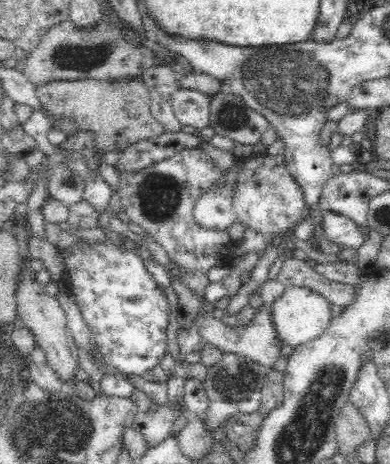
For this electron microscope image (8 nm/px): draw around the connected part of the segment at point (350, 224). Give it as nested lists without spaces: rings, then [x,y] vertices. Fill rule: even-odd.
[[[325,211],[322,226],[324,237],[332,243],[358,249],[365,242],[365,236],[360,231],[358,224],[339,212]]]

